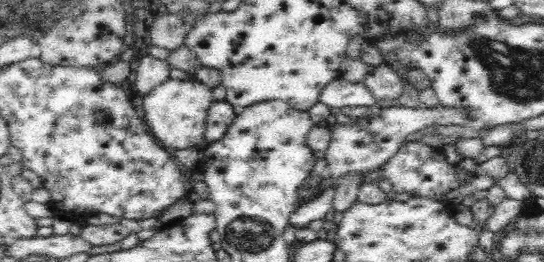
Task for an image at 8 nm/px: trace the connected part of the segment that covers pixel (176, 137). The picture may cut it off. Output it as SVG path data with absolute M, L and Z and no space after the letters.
M169 79L159 84L143 98L143 110L149 133L170 152L198 148L204 150L208 145L204 137L206 116L211 106L212 90L199 81Z

